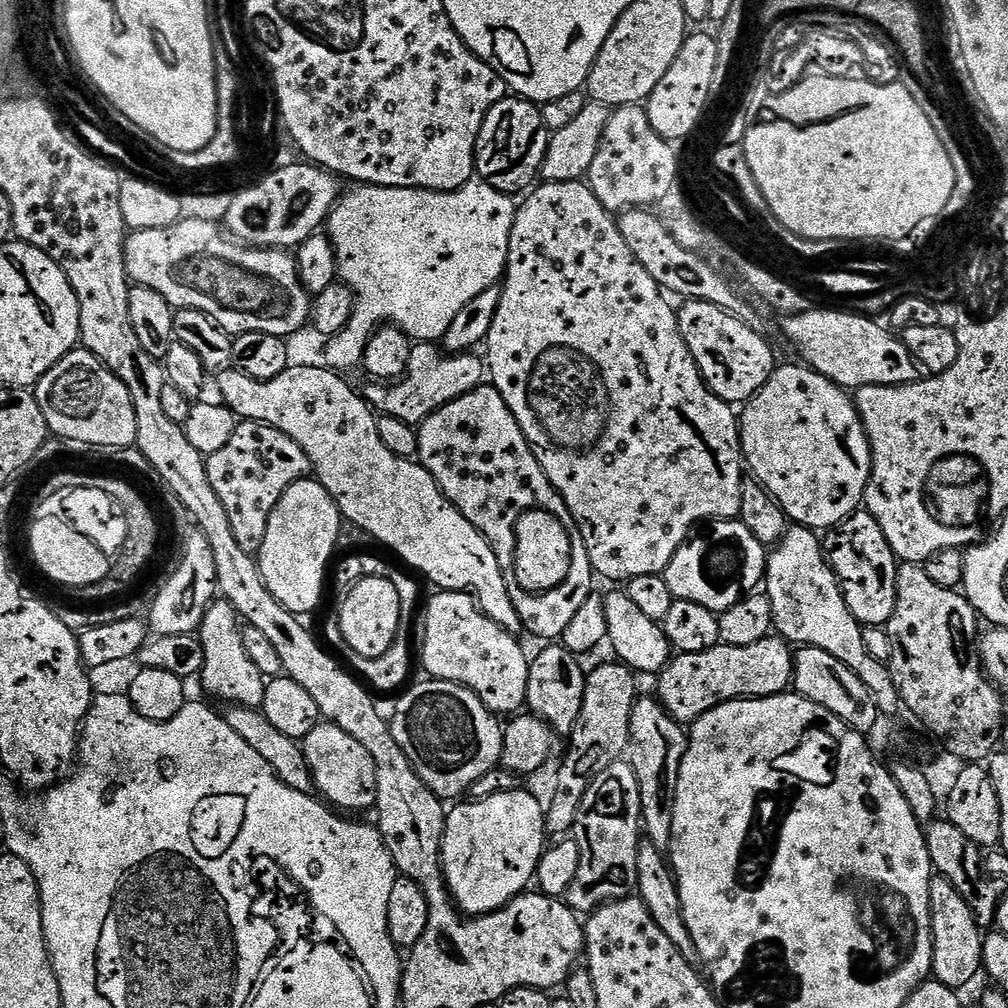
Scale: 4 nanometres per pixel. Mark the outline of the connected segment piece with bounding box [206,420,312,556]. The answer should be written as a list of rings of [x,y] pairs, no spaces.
[[[240,420],[230,442],[206,459],[210,486],[214,486],[222,507],[226,509],[238,546],[242,546],[246,554],[256,556],[262,550],[266,522],[270,522],[270,514],[274,514],[278,498],[282,498],[290,485],[305,479],[312,472],[312,463],[294,438],[256,420]]]

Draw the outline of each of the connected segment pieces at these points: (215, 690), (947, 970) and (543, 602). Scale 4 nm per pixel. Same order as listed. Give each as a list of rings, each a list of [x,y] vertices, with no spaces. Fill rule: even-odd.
[[[213,602],[200,624],[198,635],[204,651],[204,668],[198,680],[199,683],[204,683],[205,690],[214,699],[225,700],[225,705],[228,706],[263,709],[266,678],[250,658],[250,654],[246,654],[242,624],[236,611],[223,602]]]
[[[933,875],[930,882],[932,915],[932,976],[946,986],[963,990],[984,966],[984,936],[968,903],[945,876]]]
[[[481,386],[470,390],[470,394],[462,394],[462,398],[454,398],[442,410],[430,414],[424,423],[419,425],[418,435],[420,438],[420,451],[418,453],[418,463],[432,475],[436,485],[442,490],[451,504],[460,511],[464,517],[471,522],[478,531],[488,539],[494,550],[494,558],[498,558],[498,566],[502,570],[502,578],[506,578],[506,590],[510,594],[510,602],[520,615],[520,622],[523,631],[533,632],[536,636],[541,636],[544,642],[552,642],[563,637],[566,625],[574,619],[576,613],[586,602],[588,596],[593,595],[592,580],[594,573],[592,563],[588,557],[588,551],[584,545],[584,536],[580,531],[572,531],[572,539],[575,541],[576,559],[570,562],[570,572],[566,580],[558,585],[556,589],[549,592],[529,594],[523,592],[515,584],[518,578],[516,569],[516,541],[518,533],[516,527],[520,524],[520,516],[527,512],[532,512],[535,508],[541,508],[548,516],[557,516],[559,527],[575,529],[578,521],[572,517],[572,511],[566,506],[566,502],[556,492],[556,488],[548,481],[548,475],[542,470],[540,459],[536,457],[536,449],[532,443],[524,437],[522,426],[514,418],[512,411],[506,406],[502,394],[494,386]]]

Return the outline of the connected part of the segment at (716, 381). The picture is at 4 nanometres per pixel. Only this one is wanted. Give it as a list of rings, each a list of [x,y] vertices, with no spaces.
[[[689,300],[679,309],[680,333],[709,390],[733,406],[743,405],[772,377],[778,359],[747,319],[710,302]]]

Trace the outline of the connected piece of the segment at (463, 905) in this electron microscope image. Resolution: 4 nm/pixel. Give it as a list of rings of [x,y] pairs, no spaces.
[[[524,791],[499,792],[481,800],[469,799],[468,804],[457,803],[457,808],[447,813],[440,858],[452,899],[469,918],[505,908],[515,896],[521,895],[533,883],[536,867],[546,847],[546,808],[542,800],[540,804],[538,797]]]

